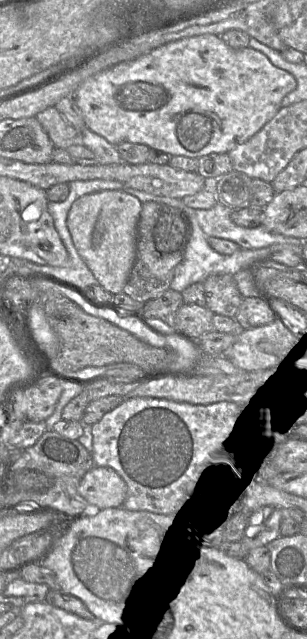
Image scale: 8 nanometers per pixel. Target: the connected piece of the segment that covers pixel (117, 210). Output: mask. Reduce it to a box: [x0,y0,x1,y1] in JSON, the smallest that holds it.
[67,190,142,295]

